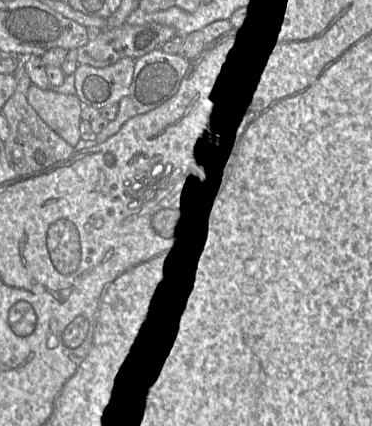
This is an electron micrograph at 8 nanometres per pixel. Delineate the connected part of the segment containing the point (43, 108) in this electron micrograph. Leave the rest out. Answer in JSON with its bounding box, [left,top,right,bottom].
[27,84,82,147]

